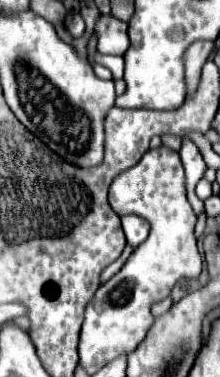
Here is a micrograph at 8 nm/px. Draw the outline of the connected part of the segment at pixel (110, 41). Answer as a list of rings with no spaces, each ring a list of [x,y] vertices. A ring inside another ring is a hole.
[[[99,16],[97,20],[97,50],[101,54],[115,54],[123,56],[129,48],[127,38],[127,24],[117,20],[115,16]]]

